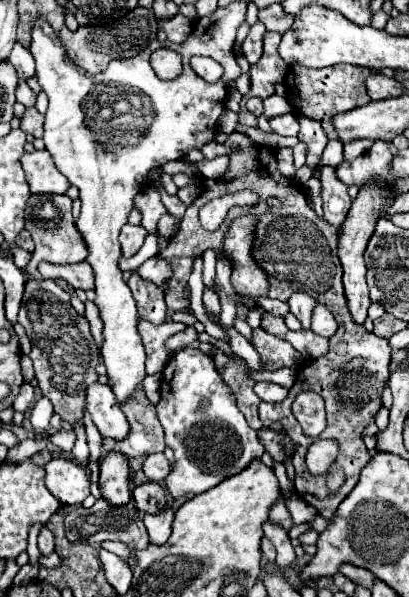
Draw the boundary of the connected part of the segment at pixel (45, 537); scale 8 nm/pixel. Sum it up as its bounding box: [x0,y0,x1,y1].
[39,527,55,557]

